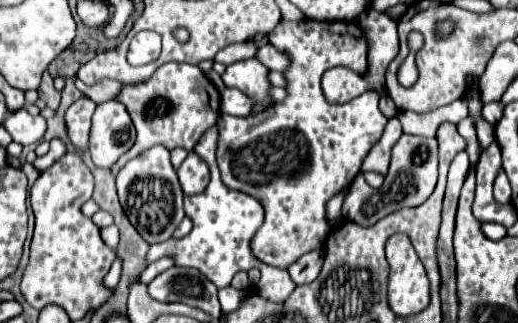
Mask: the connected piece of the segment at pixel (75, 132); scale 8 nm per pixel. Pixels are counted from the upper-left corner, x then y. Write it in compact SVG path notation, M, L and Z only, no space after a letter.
M88 98L76 100L68 110L66 110L66 132L70 142L74 144L76 150L86 150L89 144L90 120L96 110L96 104Z

